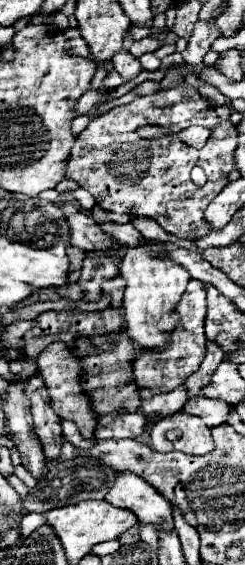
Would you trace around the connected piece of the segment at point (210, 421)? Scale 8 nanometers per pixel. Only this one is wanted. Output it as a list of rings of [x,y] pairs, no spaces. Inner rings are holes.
[[[191,397],[183,407],[181,413],[191,413],[203,419],[207,427],[217,427],[227,421],[229,415],[229,403],[223,403],[219,399],[207,399],[207,397]]]

